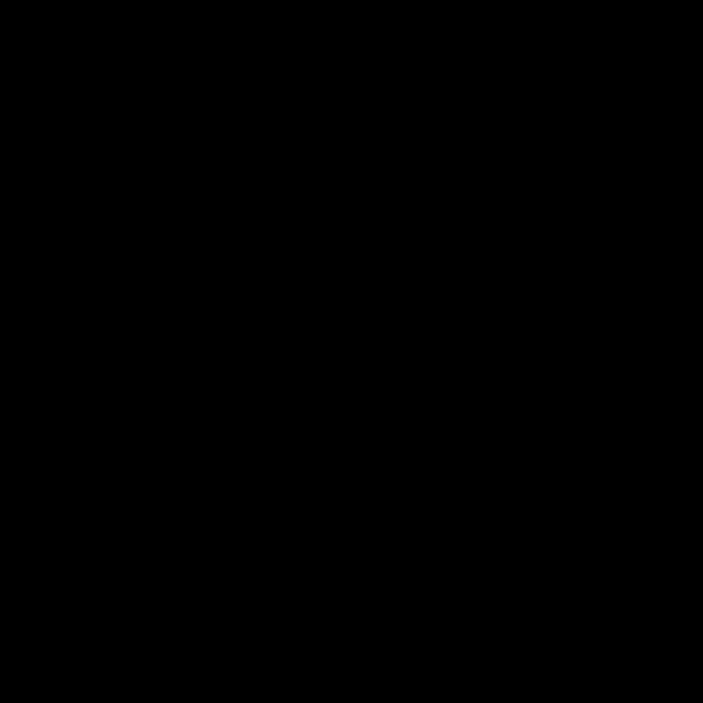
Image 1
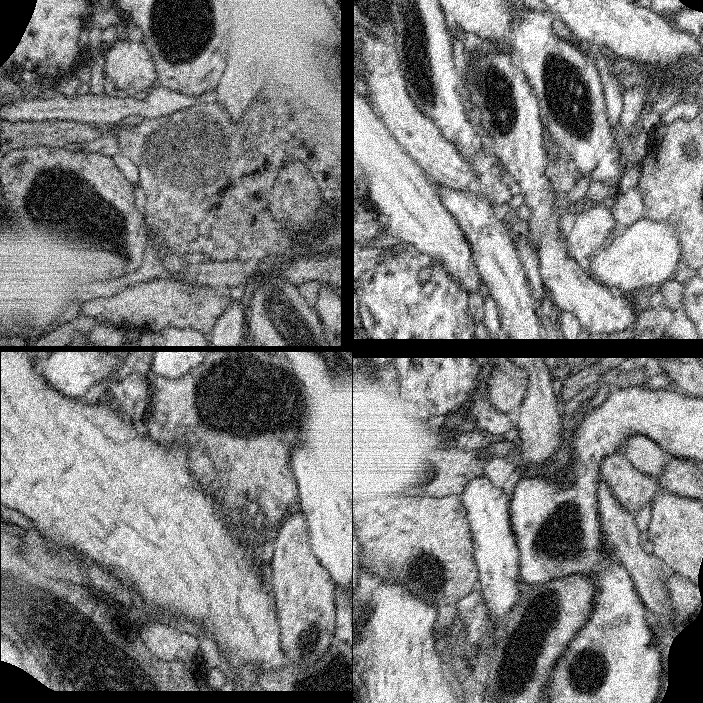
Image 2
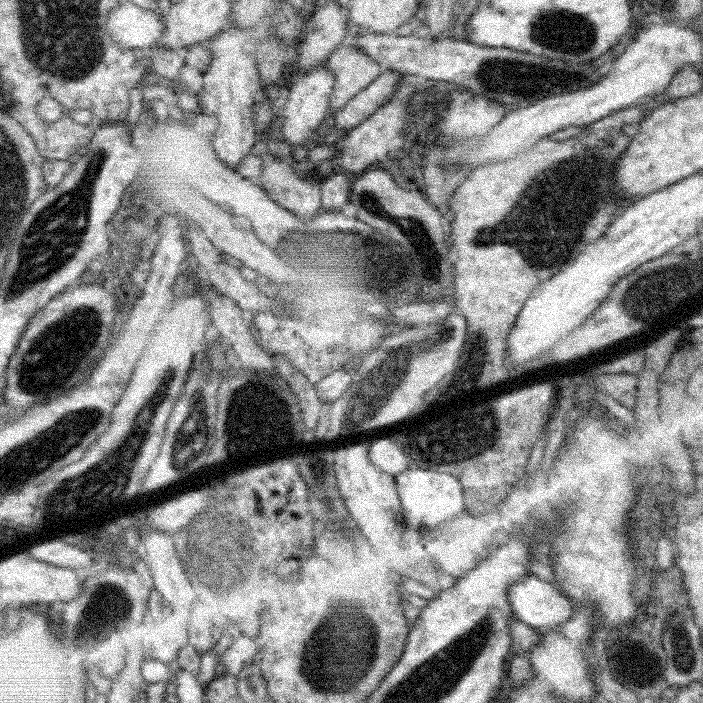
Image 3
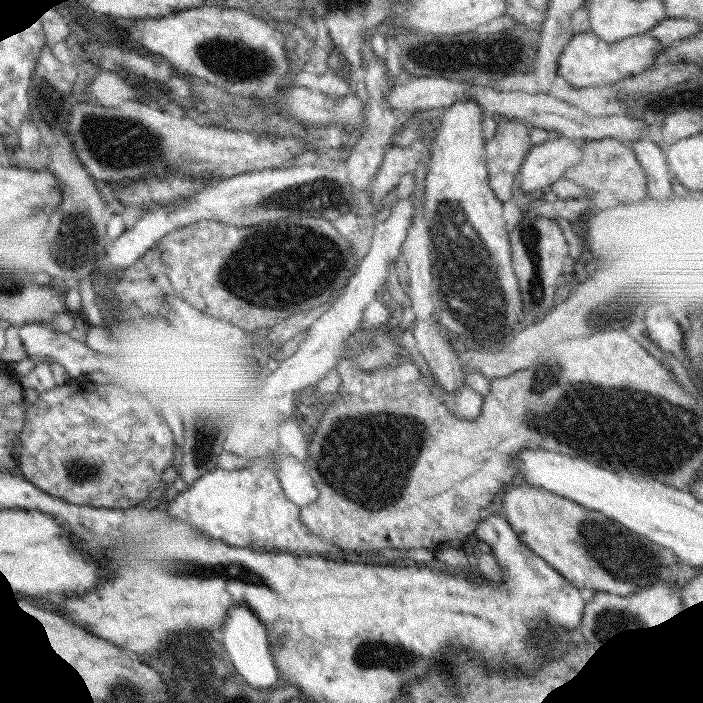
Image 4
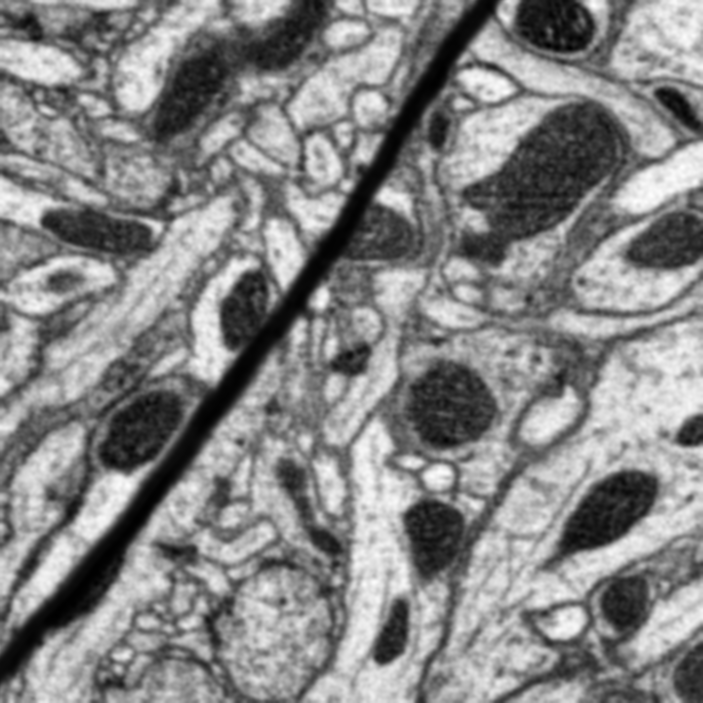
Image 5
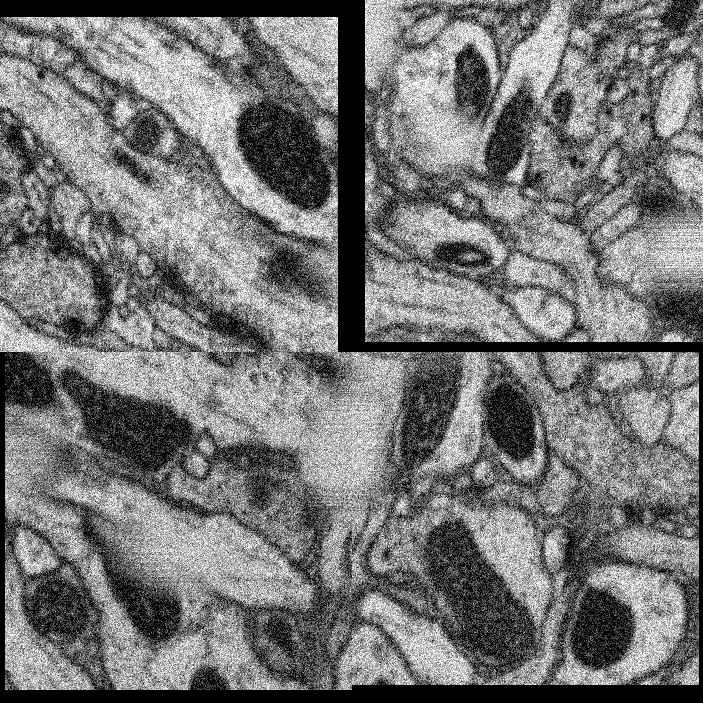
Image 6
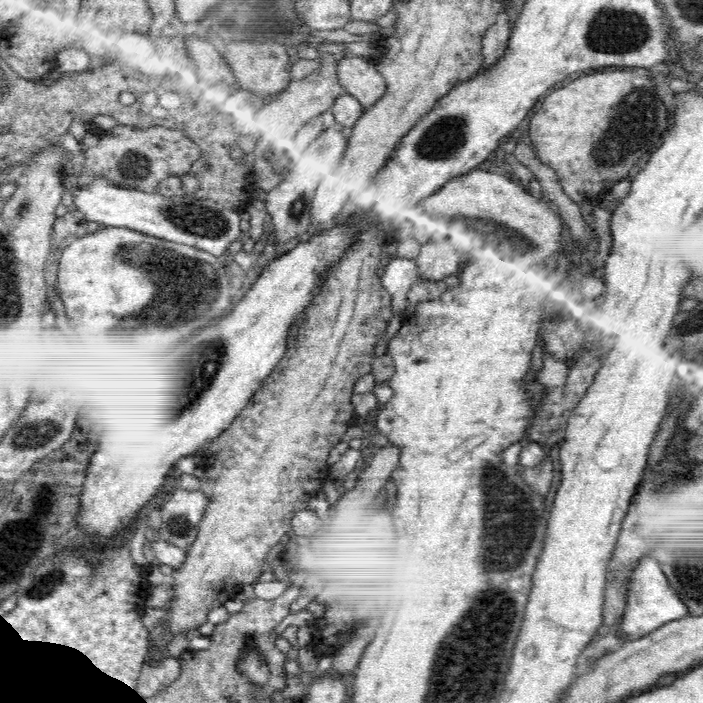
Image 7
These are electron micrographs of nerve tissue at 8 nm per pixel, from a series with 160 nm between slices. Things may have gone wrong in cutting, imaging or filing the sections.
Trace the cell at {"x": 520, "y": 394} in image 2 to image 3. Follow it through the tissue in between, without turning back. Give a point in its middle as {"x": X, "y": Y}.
{"x": 290, "y": 191}

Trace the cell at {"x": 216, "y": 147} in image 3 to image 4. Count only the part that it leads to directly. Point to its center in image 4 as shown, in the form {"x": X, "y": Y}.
{"x": 586, "y": 61}

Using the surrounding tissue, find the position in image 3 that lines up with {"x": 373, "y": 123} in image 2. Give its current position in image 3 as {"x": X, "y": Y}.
{"x": 140, "y": 454}

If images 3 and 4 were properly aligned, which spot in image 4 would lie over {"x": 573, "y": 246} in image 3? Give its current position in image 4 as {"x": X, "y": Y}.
{"x": 592, "y": 447}

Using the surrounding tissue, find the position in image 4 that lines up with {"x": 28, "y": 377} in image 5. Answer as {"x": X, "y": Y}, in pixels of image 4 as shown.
{"x": 172, "y": 67}

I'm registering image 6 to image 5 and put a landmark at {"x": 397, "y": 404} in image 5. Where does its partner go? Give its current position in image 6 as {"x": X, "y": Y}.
{"x": 265, "y": 425}

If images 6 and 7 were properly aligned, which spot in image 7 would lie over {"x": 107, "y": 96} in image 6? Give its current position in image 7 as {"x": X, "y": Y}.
{"x": 142, "y": 569}

